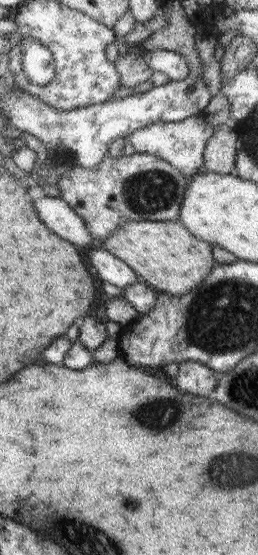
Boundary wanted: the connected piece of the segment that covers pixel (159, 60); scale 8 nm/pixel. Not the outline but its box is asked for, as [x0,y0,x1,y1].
[142,50,190,82]

